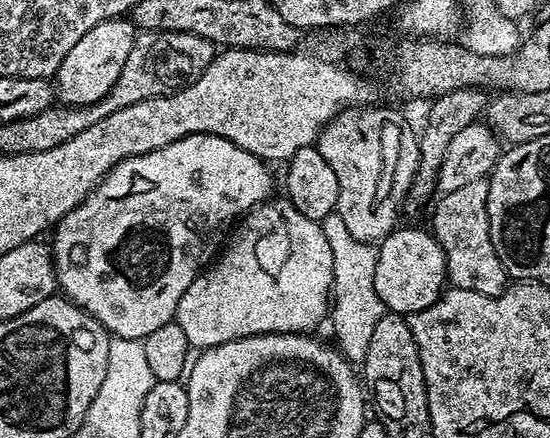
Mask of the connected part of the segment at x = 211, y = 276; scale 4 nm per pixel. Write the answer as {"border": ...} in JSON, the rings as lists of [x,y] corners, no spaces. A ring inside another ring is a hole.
{"border":[[[271,197],[242,216],[217,258],[198,272],[184,297],[180,297],[174,319],[191,347],[201,349],[253,335],[310,333],[321,319],[323,322],[327,318],[333,285],[332,249],[328,237],[324,237],[321,222],[304,217],[285,197]]]}

